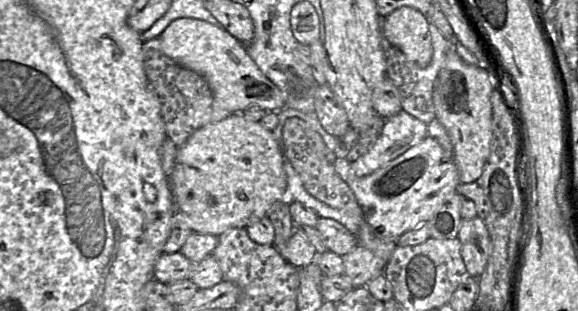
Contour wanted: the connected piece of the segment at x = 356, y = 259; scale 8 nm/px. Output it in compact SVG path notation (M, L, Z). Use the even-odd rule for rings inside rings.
M359 244L342 258L344 275L351 280L354 288L365 286L370 280L383 274L386 266L372 251Z

